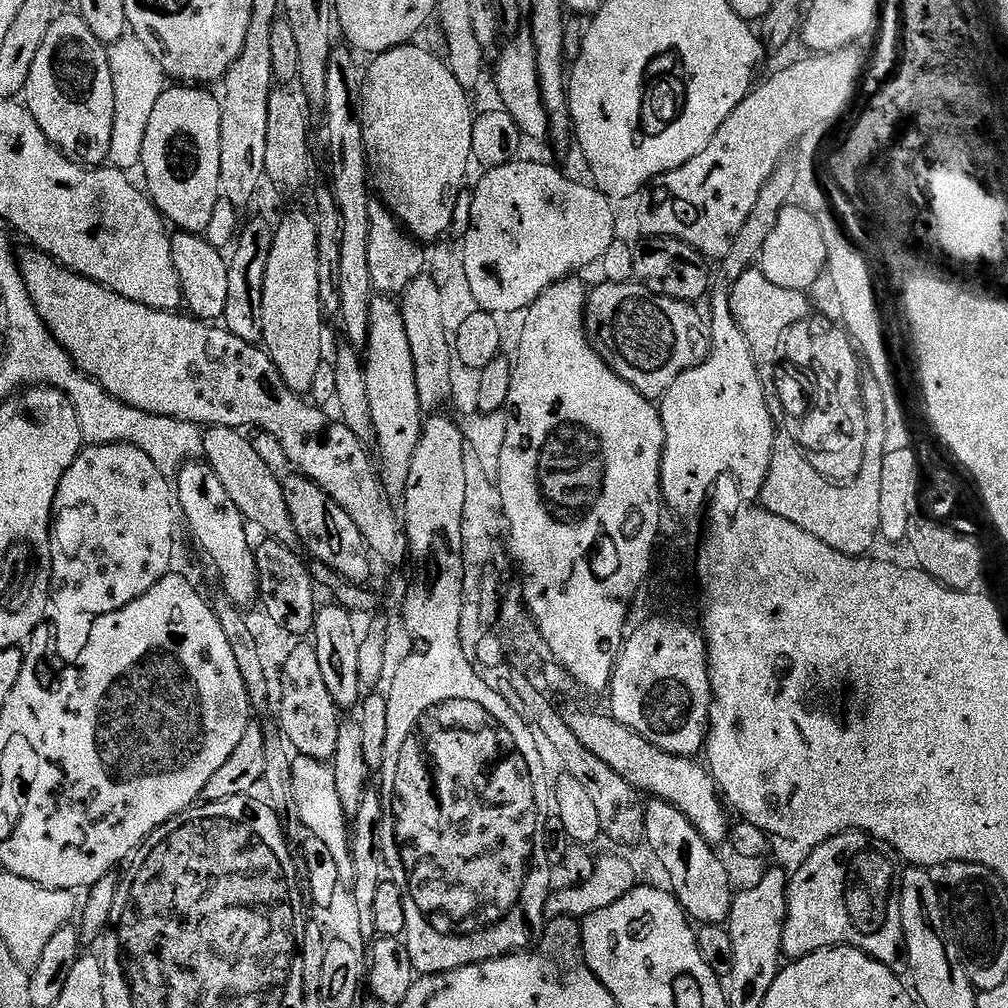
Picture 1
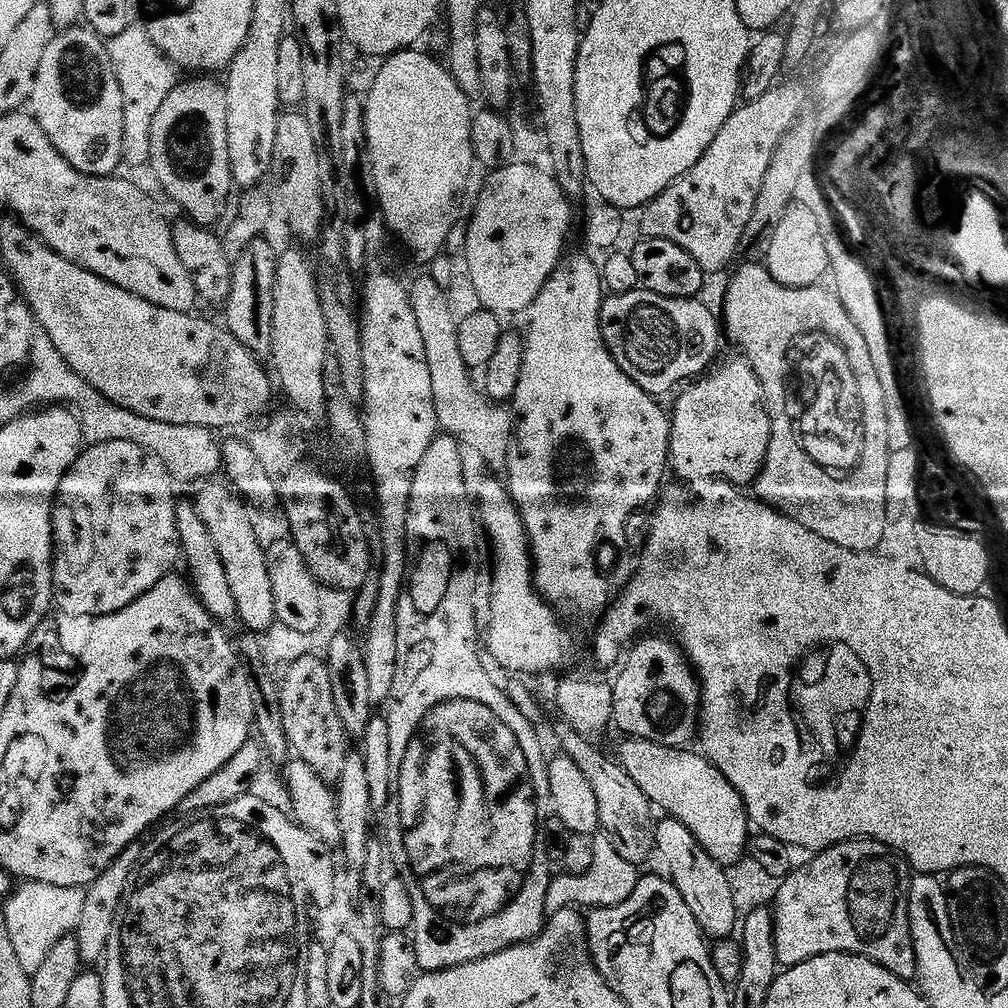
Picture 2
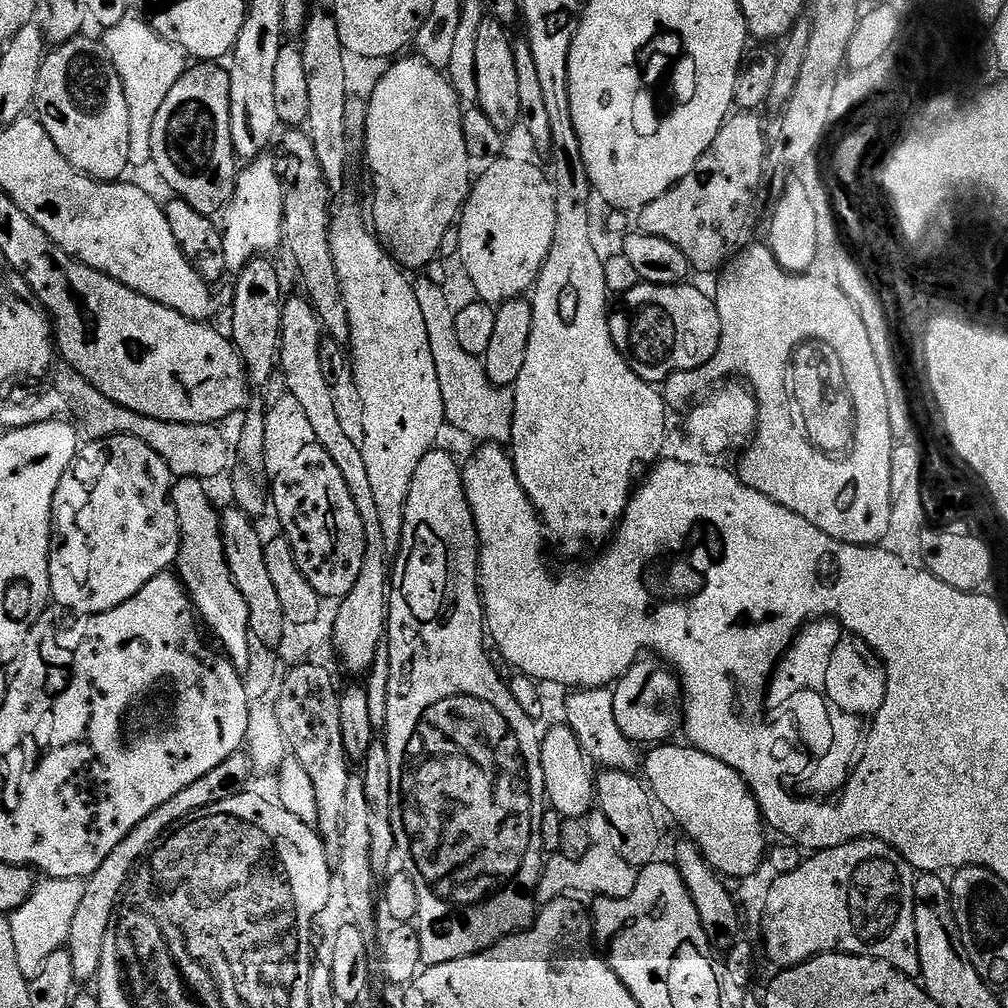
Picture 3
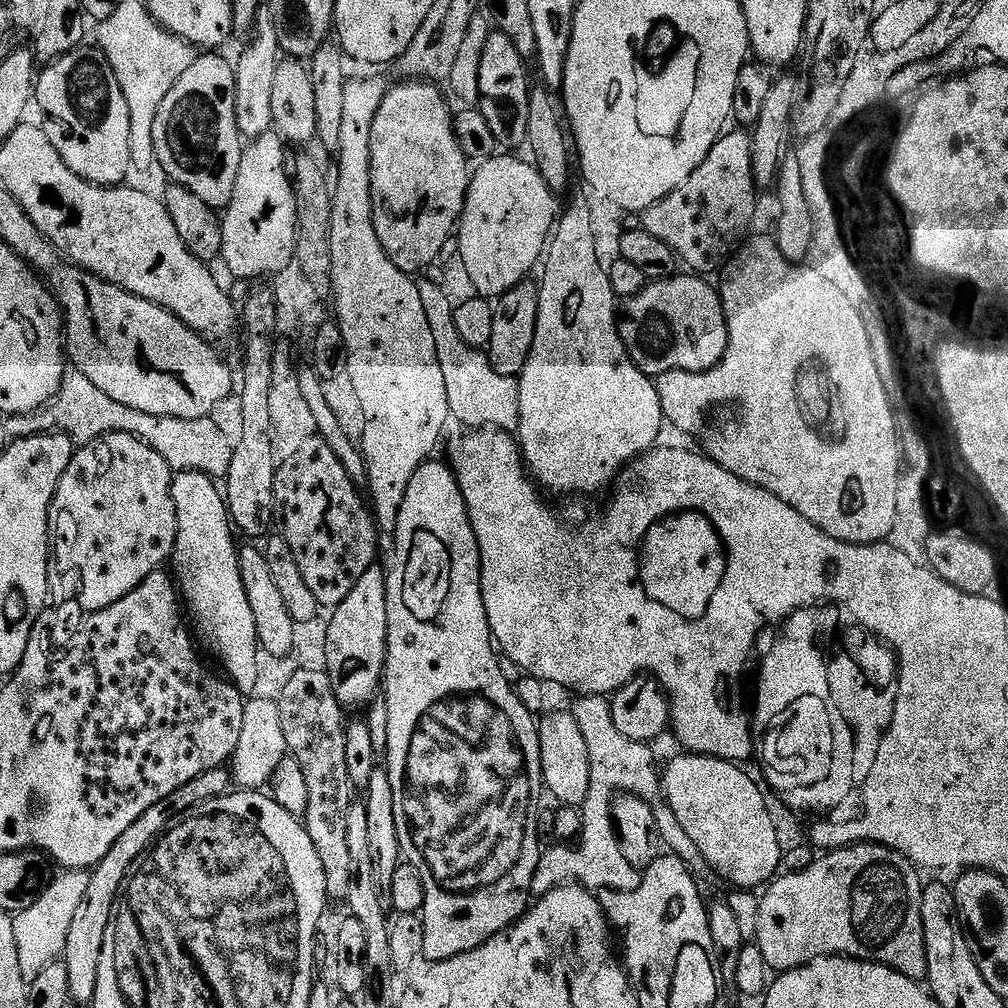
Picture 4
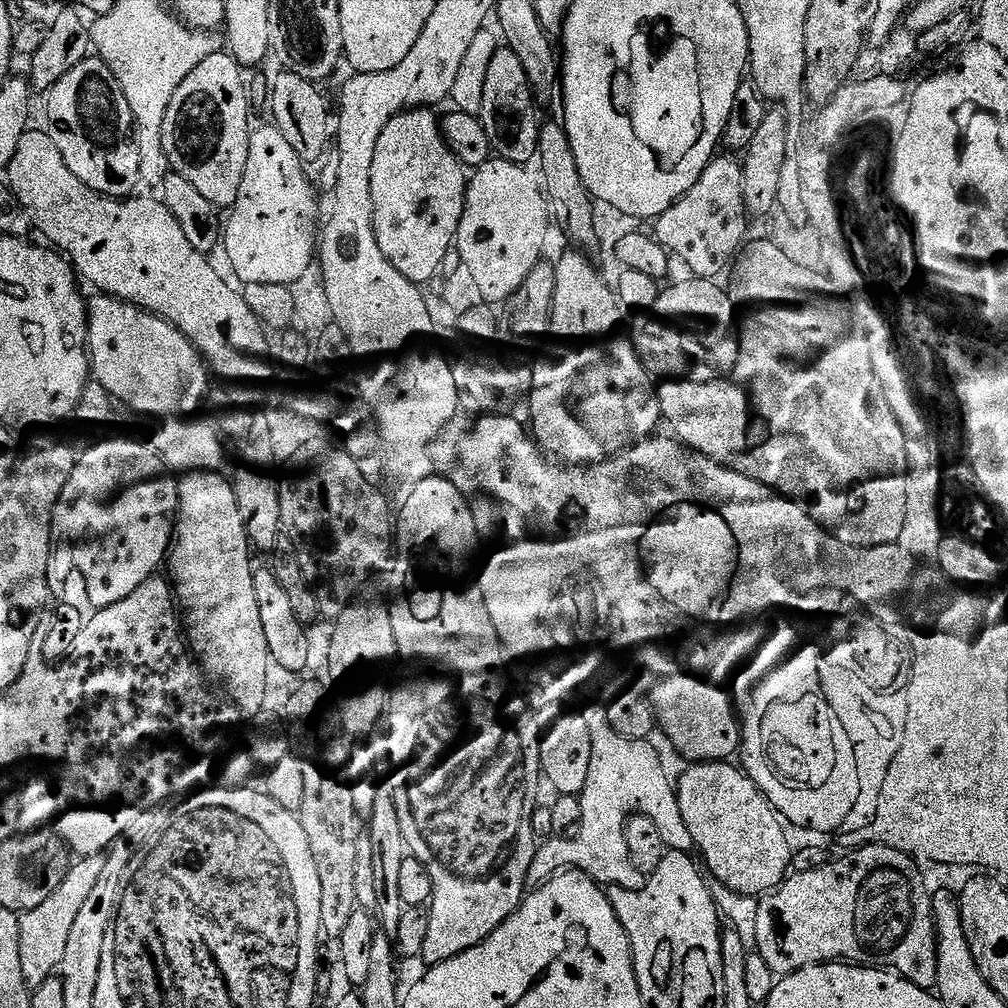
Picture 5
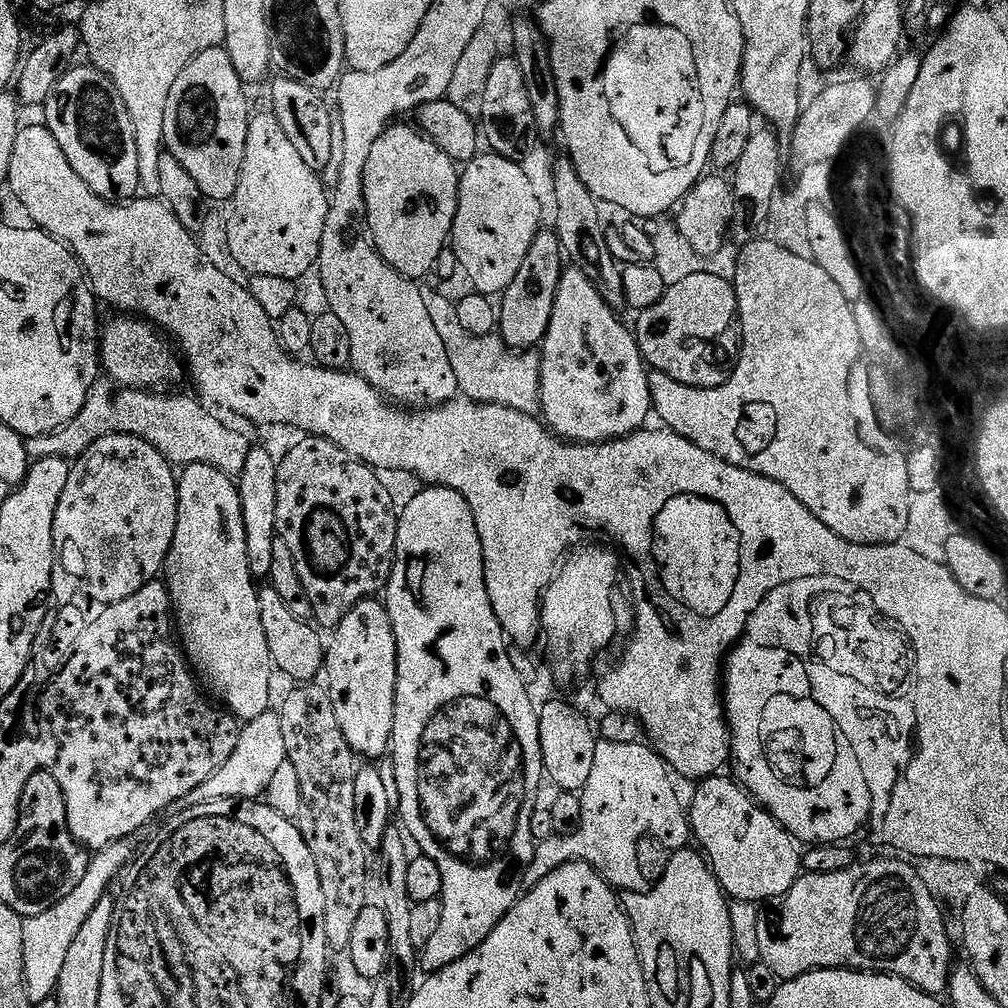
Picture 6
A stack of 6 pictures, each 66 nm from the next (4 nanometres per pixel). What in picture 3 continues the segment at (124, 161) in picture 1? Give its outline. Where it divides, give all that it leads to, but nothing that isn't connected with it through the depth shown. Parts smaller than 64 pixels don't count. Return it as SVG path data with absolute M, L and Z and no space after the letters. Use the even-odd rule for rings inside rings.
M129 14L118 26L103 33L102 47L112 62L112 68L122 82L126 94L126 110L130 112L130 154L129 165L133 169L149 167L152 164L152 135L154 118L166 102L166 94L174 90L174 82L186 71L186 54L159 36L148 21L136 14Z

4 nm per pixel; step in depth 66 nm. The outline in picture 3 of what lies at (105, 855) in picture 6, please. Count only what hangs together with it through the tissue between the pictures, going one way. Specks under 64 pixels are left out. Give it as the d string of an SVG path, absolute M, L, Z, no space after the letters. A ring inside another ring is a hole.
M78 878L41 879L36 889L10 914L14 954L18 954L18 970L22 970L24 976L38 975L46 958L67 945L70 925L74 923L74 914L82 902L84 886L85 881Z

